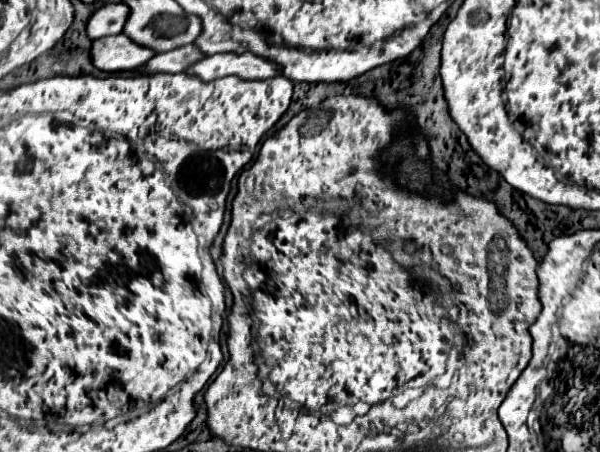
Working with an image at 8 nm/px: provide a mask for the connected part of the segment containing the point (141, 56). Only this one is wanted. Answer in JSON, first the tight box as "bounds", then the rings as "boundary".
{"bounds":[91,34,157,72],"boundary":[[[125,34],[105,36],[101,40],[95,40],[91,48],[93,64],[105,72],[141,70],[149,62],[149,58],[153,58],[155,54],[157,52],[153,52],[147,46],[135,44]]]}

